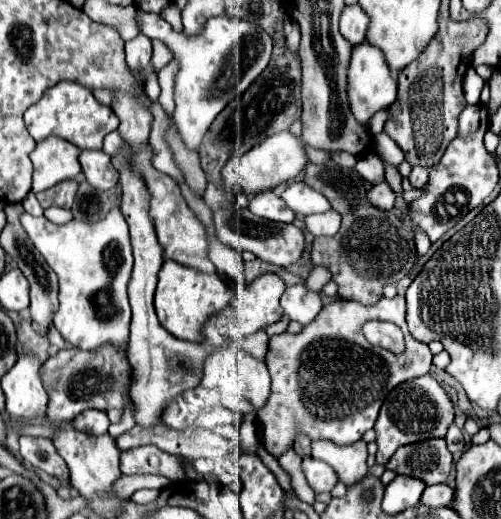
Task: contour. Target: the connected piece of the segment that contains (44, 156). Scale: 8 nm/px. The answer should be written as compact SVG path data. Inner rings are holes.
M49 137L31 151L31 161L35 167L33 173L33 191L43 191L59 181L75 179L81 171L79 165L79 149L69 141Z

